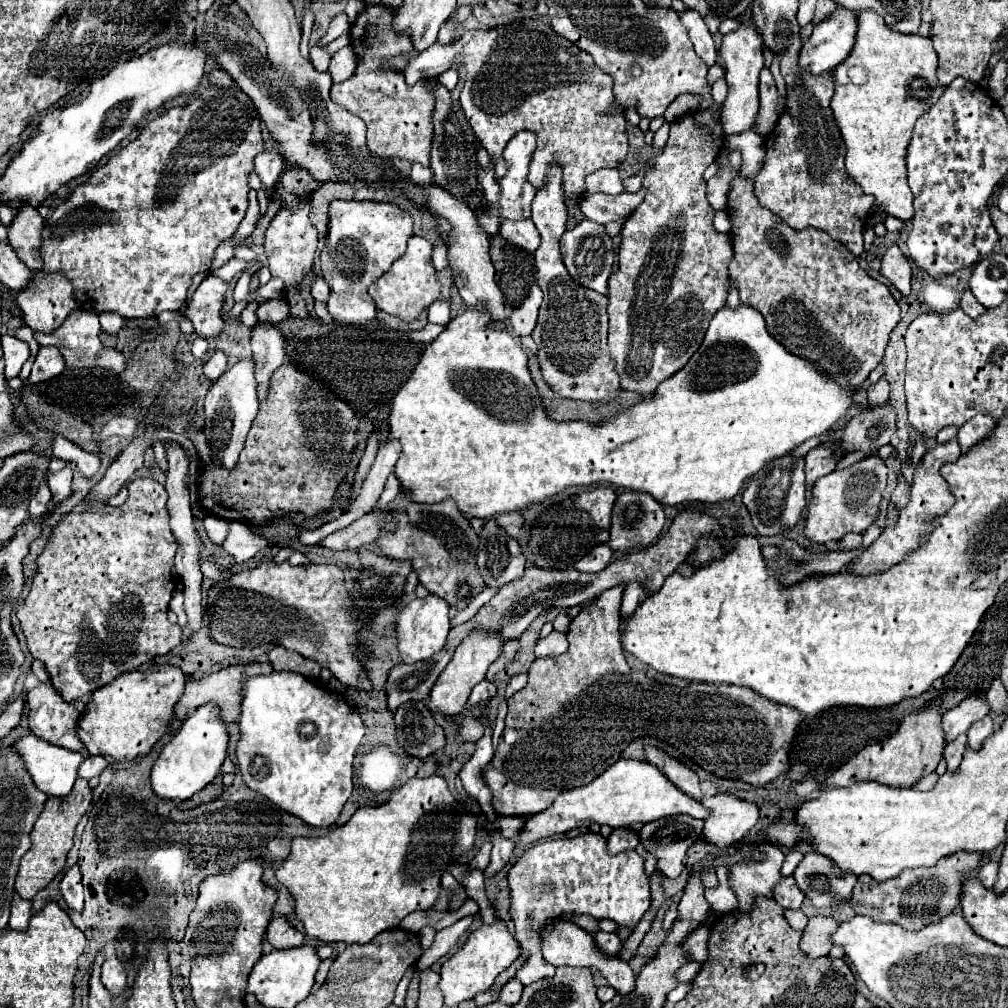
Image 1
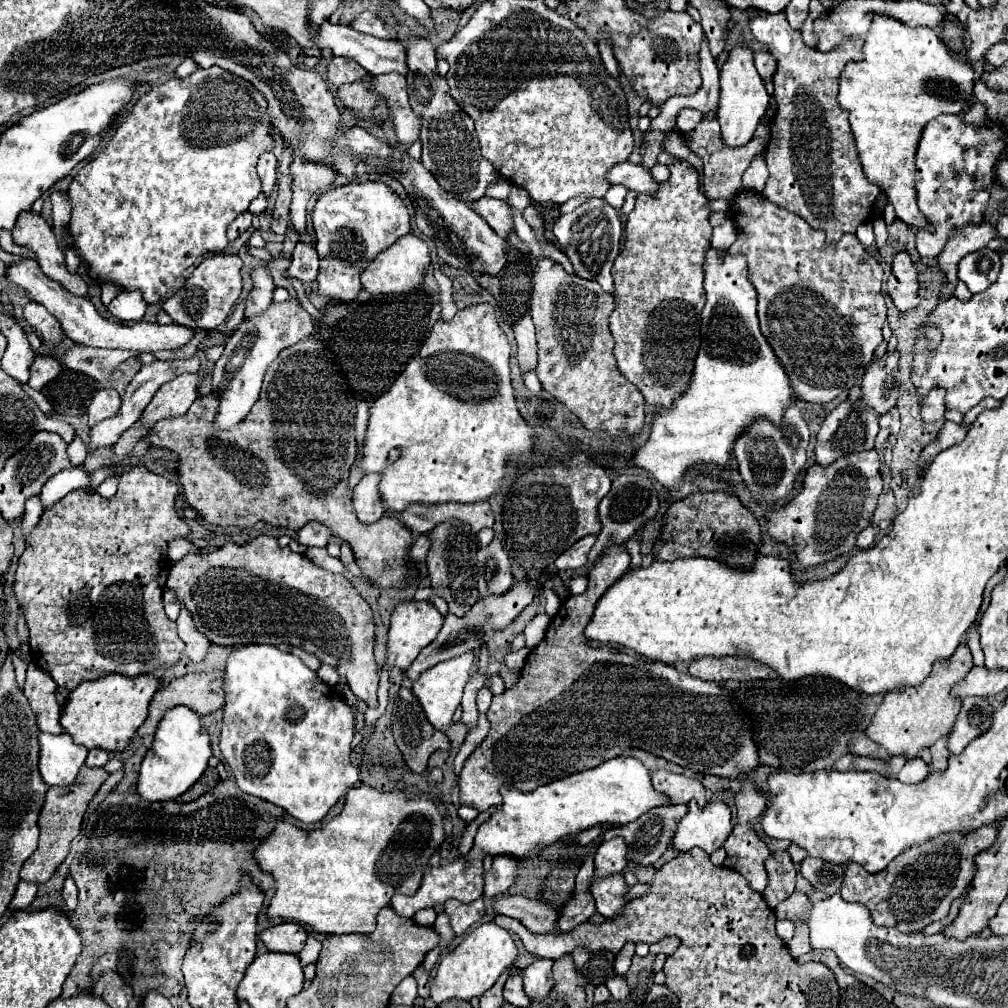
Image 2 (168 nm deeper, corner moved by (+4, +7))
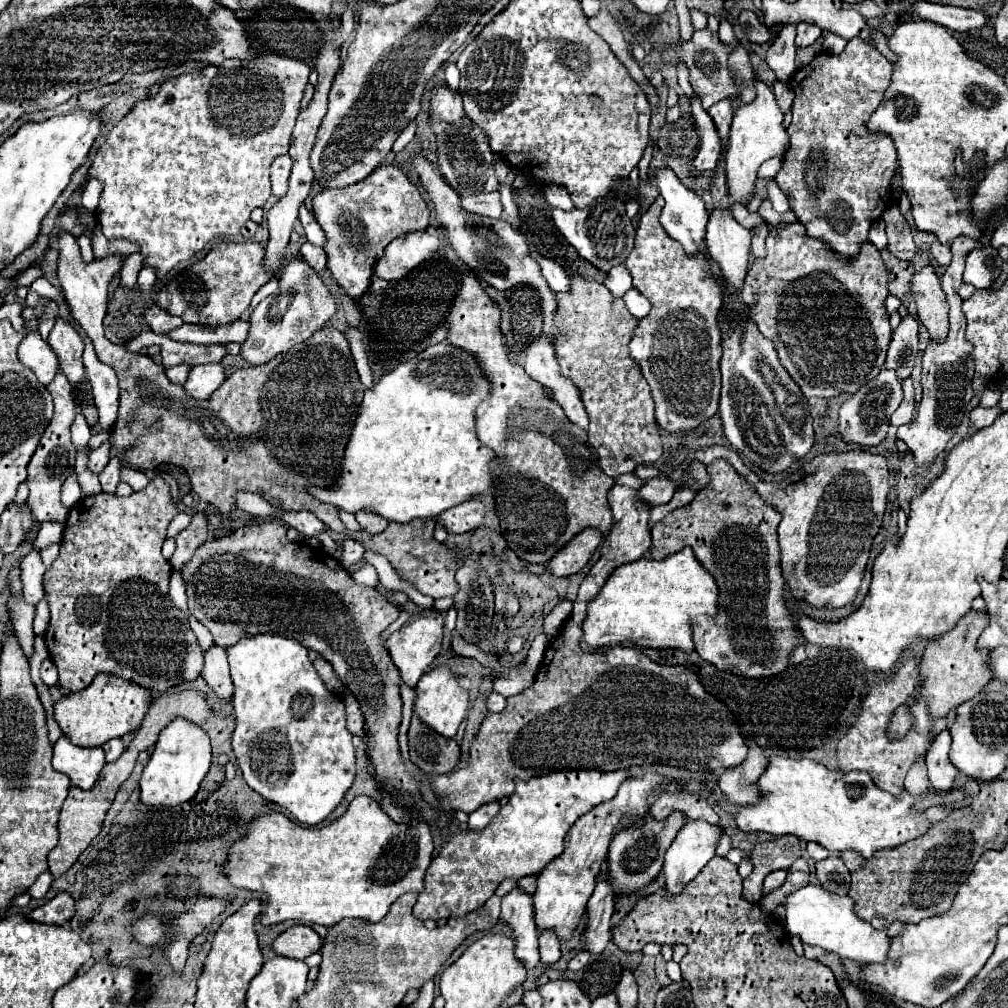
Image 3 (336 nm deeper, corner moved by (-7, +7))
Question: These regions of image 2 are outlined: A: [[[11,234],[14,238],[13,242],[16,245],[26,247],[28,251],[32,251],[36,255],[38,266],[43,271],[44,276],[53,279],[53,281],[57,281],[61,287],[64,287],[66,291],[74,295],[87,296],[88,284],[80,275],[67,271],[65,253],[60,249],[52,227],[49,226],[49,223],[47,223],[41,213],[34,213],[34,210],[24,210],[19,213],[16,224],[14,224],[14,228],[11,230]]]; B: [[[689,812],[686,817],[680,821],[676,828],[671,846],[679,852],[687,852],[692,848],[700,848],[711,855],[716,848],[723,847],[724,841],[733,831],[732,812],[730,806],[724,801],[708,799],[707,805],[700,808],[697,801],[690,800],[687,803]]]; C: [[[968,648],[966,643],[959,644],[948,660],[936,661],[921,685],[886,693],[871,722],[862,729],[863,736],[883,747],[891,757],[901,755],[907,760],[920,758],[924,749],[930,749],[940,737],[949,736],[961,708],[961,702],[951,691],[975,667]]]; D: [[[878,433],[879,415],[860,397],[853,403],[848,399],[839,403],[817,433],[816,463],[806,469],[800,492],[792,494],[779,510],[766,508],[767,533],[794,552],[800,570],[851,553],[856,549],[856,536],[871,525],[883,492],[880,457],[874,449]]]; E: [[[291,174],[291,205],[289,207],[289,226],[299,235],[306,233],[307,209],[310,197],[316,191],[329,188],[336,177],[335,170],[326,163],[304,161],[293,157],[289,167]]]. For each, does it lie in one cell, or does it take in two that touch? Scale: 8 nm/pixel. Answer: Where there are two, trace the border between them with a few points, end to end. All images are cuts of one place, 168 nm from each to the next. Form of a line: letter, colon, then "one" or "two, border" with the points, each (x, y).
A: one
B: one
C: one
D: two, border (873, 449), (844, 454), (827, 465), (816, 462)
E: one

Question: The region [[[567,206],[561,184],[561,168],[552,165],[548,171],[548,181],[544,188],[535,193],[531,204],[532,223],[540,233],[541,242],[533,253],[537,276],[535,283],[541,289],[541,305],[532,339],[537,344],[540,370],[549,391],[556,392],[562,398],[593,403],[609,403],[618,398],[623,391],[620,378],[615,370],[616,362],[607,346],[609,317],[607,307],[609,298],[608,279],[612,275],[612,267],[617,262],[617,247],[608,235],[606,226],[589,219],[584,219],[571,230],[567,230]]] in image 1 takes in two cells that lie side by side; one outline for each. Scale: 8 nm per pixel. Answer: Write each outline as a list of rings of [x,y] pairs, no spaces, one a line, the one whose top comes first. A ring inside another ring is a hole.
[[[552,165],[548,171],[548,181],[544,188],[535,193],[535,198],[531,204],[532,223],[540,233],[541,242],[533,253],[537,276],[535,283],[541,289],[541,305],[537,317],[537,323],[532,339],[537,344],[540,370],[545,385],[548,385],[549,391],[556,392],[562,398],[577,401],[588,401],[593,403],[609,403],[618,398],[618,394],[623,391],[620,378],[615,370],[616,362],[607,346],[607,332],[609,330],[609,317],[607,307],[609,298],[605,294],[586,288],[572,279],[568,269],[563,262],[562,253],[560,253],[560,240],[564,231],[567,230],[567,206],[565,204],[564,190],[561,184],[561,168]]]
[[[584,219],[571,230],[564,231],[559,247],[563,262],[572,279],[599,294],[607,295],[608,279],[613,273],[614,263],[617,262],[617,247],[612,242],[612,236],[608,235],[606,226]]]

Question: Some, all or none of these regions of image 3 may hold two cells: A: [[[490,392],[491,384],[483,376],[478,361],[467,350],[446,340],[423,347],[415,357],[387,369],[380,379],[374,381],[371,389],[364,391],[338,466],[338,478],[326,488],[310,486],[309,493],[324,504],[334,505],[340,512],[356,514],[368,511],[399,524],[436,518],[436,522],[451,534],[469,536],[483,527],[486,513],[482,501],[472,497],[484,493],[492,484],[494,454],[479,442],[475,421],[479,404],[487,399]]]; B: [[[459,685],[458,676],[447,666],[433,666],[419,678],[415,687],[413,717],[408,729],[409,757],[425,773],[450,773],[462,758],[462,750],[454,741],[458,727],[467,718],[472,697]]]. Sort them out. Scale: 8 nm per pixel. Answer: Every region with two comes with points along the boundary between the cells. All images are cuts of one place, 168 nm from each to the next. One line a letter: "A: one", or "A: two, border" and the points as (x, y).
A: two, border (471, 499), (455, 504), (435, 517)
B: two, border (413, 714), (436, 732), (449, 739), (453, 738)

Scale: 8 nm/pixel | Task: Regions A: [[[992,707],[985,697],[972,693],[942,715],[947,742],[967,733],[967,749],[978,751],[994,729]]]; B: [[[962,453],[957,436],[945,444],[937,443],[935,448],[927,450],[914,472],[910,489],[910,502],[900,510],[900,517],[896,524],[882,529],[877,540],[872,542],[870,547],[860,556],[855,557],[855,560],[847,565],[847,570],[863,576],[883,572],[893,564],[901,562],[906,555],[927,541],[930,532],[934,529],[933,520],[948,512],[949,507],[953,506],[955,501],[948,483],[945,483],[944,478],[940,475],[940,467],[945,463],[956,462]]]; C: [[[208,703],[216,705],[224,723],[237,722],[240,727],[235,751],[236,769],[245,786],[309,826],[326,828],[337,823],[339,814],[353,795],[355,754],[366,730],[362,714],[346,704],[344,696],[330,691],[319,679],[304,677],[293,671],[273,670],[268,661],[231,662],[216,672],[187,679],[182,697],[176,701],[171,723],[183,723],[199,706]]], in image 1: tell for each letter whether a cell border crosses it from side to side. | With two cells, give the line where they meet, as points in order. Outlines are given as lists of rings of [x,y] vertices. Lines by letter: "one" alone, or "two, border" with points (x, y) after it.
A: two, border (991, 715), (987, 714), (981, 719), (974, 721), (969, 726), (967, 732)
B: one
C: two, border (273, 671), (249, 676), (243, 682), (240, 687), (237, 721)

